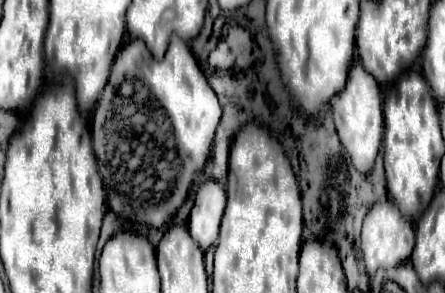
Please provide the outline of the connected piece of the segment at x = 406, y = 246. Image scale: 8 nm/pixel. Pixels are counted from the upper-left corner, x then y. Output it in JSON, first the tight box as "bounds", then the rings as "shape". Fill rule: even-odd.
{"bounds":[362,200,416,276],"shape":[[[386,200],[386,202],[374,204],[370,212],[366,214],[364,228],[362,228],[362,260],[364,260],[368,276],[374,276],[378,268],[390,270],[408,262],[414,250],[414,238],[416,238],[414,224],[404,222],[404,218],[400,218],[400,210],[396,210],[392,202]]]}

